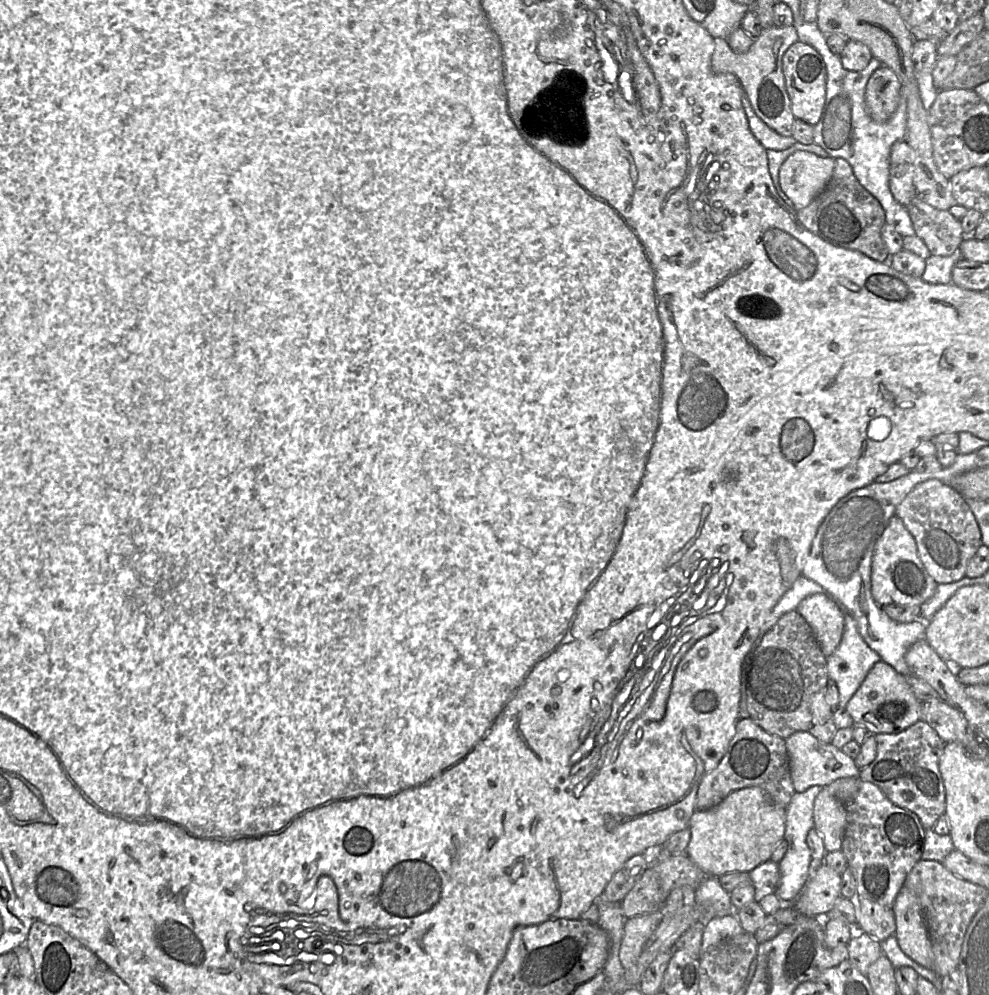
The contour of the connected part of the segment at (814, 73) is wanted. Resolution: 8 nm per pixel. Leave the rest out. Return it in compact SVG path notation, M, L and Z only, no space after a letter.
M796 41L782 57L782 72L795 119L814 126L821 117L826 98L826 66L822 56L811 45Z

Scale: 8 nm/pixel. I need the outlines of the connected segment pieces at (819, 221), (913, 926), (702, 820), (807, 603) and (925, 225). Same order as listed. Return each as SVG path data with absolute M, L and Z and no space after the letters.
M834 159L834 171L826 187L805 208L796 210L796 214L807 230L832 245L889 263L891 255L881 237L886 223L885 212L879 201L859 183L846 160Z
M902 886L892 909L896 922L895 937L902 952L921 966L934 970L931 941L915 893Z
M759 787L733 791L718 805L692 814L687 855L706 876L719 878L734 871L750 872L770 860L777 844L784 839L785 809L777 806Z
M813 594L803 599L796 611L810 626L824 656L831 656L844 630L844 617L838 606L824 594Z
M916 196L914 197L911 202L906 206L906 210L910 216L914 231L915 231L915 235L920 238L924 244L926 245L926 247L928 248L930 255L934 255L934 256L949 256L951 254L953 254L955 252L955 250L957 250L957 248L959 247L959 244L961 243L962 239L964 237L970 237L970 236L965 236L961 227L961 223L959 220L957 220L955 217L953 217L948 210L940 210L937 208L934 208L930 205L928 205L927 203L925 203L920 197Z

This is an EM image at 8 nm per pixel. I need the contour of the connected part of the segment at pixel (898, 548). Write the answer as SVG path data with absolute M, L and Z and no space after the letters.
M894 515L874 551L871 570L873 599L879 606L922 605L934 594L937 585L918 556L914 537L901 518Z

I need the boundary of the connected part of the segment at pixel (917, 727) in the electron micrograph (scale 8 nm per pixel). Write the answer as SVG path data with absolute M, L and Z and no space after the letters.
M919 720L899 733L875 734L875 759L860 769L859 778L878 786L896 806L914 812L924 829L932 829L946 810L946 793L939 769L939 758L945 742L924 720Z

